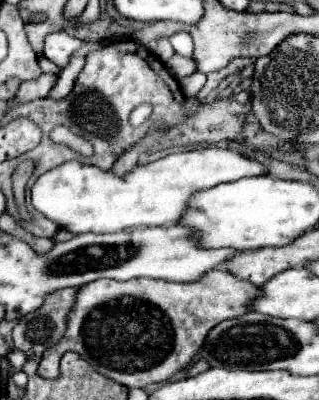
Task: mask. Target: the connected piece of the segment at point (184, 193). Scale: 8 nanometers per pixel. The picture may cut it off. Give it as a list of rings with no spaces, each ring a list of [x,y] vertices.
[[[197,148],[169,154],[151,164],[137,166],[127,176],[117,176],[81,162],[65,162],[37,178],[31,188],[31,202],[41,214],[73,234],[119,232],[135,226],[169,226],[183,218],[195,192],[209,190],[221,182],[261,174],[267,174],[267,164],[251,160],[231,148]]]

